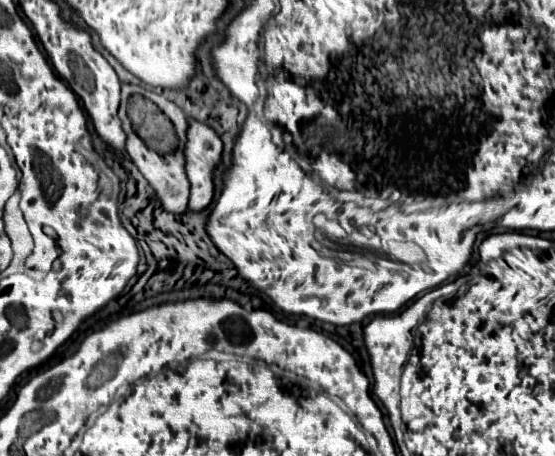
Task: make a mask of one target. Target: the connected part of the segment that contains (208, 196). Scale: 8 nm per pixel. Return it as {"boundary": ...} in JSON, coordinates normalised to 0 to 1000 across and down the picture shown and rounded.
{"boundary":[[[341,259],[337,289],[337,386],[344,399],[341,452],[348,465],[369,461],[384,439],[384,373],[398,355],[402,311],[377,276]]]}

